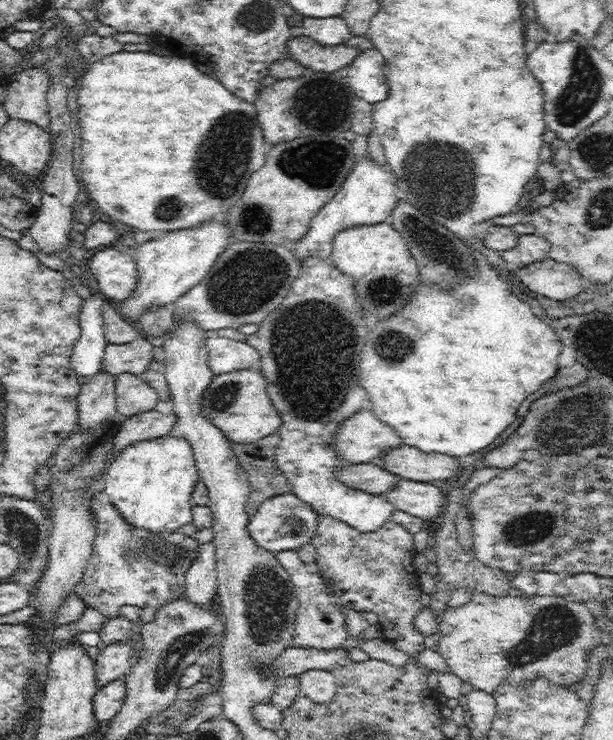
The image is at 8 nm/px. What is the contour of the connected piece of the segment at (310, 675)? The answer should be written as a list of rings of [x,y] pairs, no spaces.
[[[306,670],[298,675],[300,693],[314,702],[328,704],[337,691],[337,680],[333,672],[327,670]]]

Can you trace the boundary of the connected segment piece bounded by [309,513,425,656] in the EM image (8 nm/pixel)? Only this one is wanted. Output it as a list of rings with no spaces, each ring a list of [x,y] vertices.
[[[318,513],[317,518],[317,530],[309,541],[316,549],[311,566],[327,578],[340,607],[378,615],[380,629],[390,630],[393,646],[408,656],[416,656],[425,648],[425,637],[413,625],[414,617],[423,610],[418,584],[421,572],[414,566],[414,536],[391,518],[374,532],[361,532],[330,515]]]

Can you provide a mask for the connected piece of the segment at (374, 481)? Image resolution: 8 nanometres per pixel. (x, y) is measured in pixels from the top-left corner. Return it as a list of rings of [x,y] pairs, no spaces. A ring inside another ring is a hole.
[[[372,463],[348,464],[337,473],[337,478],[354,489],[372,495],[385,495],[396,487],[400,477]]]

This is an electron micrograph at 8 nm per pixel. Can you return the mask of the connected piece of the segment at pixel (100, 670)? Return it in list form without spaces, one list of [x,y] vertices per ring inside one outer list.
[[[118,641],[100,646],[95,660],[95,675],[98,686],[125,678],[133,665],[134,645],[130,641]]]

